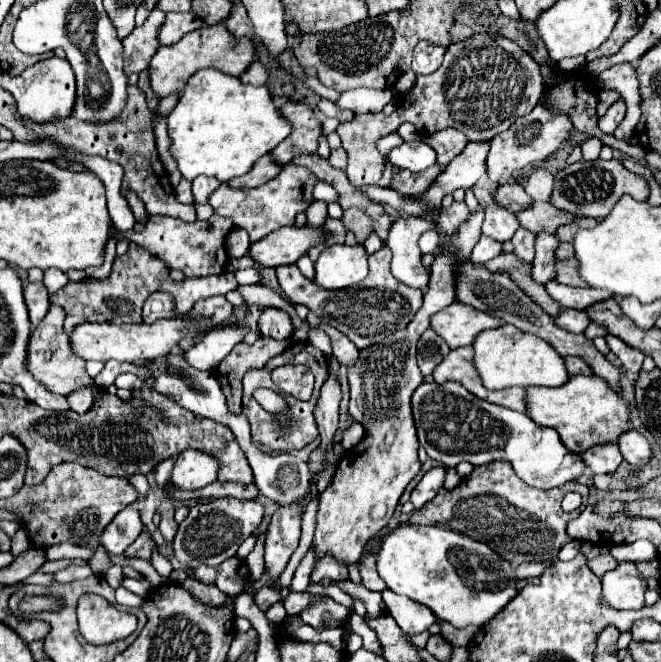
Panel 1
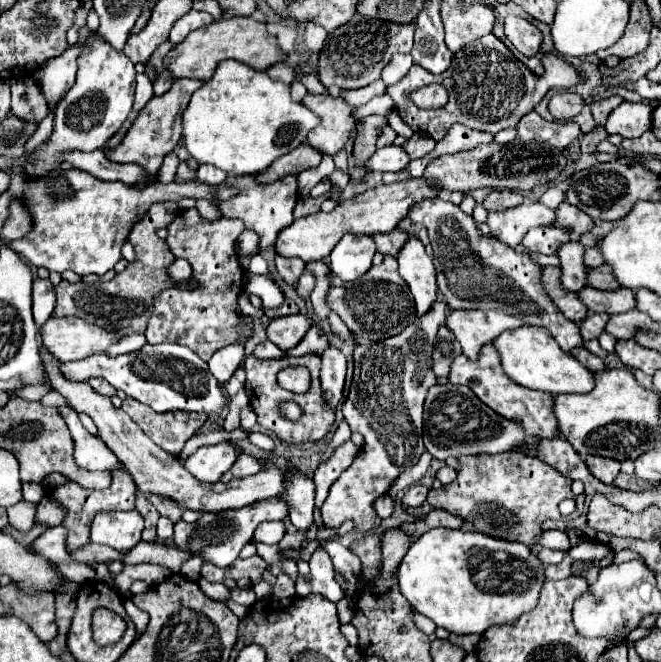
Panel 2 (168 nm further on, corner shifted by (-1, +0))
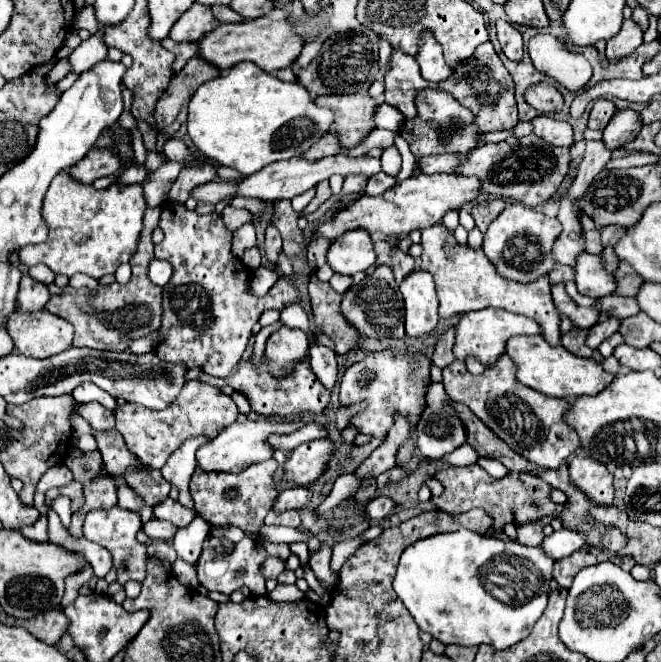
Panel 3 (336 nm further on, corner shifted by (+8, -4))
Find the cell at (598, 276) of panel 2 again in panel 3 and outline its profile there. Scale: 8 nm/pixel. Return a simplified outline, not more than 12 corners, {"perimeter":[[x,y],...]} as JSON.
{"perimeter":[[624,262],[618,264],[616,296],[634,296],[642,280]]}

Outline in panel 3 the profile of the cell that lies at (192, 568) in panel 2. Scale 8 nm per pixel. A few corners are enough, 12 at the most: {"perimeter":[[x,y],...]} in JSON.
{"perimeter":[[196,516],[172,540],[178,558],[195,565],[210,524]]}

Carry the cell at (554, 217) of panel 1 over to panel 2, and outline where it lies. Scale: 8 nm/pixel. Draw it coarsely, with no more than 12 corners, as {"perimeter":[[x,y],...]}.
{"perimeter":[[563,202],[557,208],[557,226],[571,230],[571,240],[581,240],[593,218]]}

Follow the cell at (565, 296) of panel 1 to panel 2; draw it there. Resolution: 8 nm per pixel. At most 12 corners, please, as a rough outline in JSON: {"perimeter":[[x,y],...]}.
{"perimeter":[[583,288],[579,298],[591,312],[621,314],[637,306],[629,288],[599,292]]}

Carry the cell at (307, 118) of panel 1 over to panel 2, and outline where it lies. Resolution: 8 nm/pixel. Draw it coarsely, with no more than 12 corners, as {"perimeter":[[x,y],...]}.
{"perimeter":[[309,94],[303,104],[321,116],[309,144],[331,156],[355,128],[355,106]]}

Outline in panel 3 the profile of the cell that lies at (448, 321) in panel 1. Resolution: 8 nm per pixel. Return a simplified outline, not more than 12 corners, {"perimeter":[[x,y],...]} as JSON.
{"perimeter":[[500,308],[466,312],[456,324],[454,356],[484,366],[516,334],[540,326]]}

